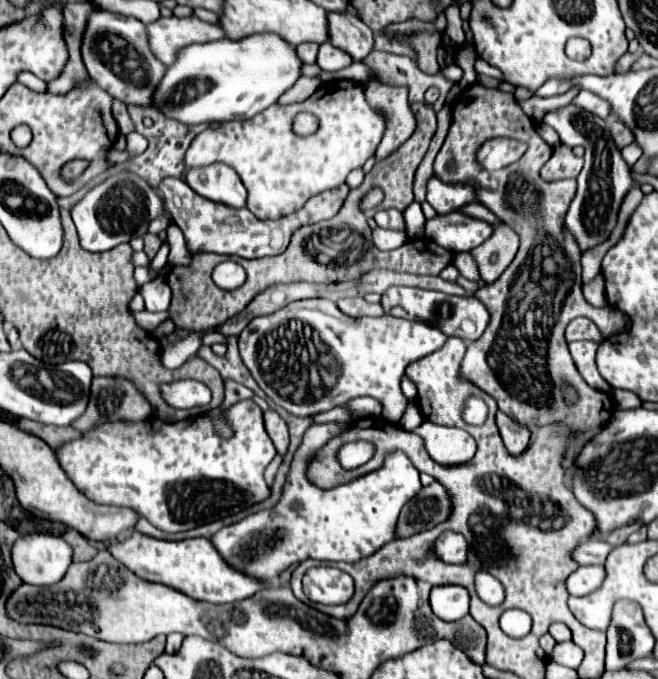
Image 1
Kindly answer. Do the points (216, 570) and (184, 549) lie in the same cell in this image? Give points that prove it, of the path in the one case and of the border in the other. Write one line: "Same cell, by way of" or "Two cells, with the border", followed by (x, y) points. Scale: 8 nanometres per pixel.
Same cell, by way of (204, 573)

